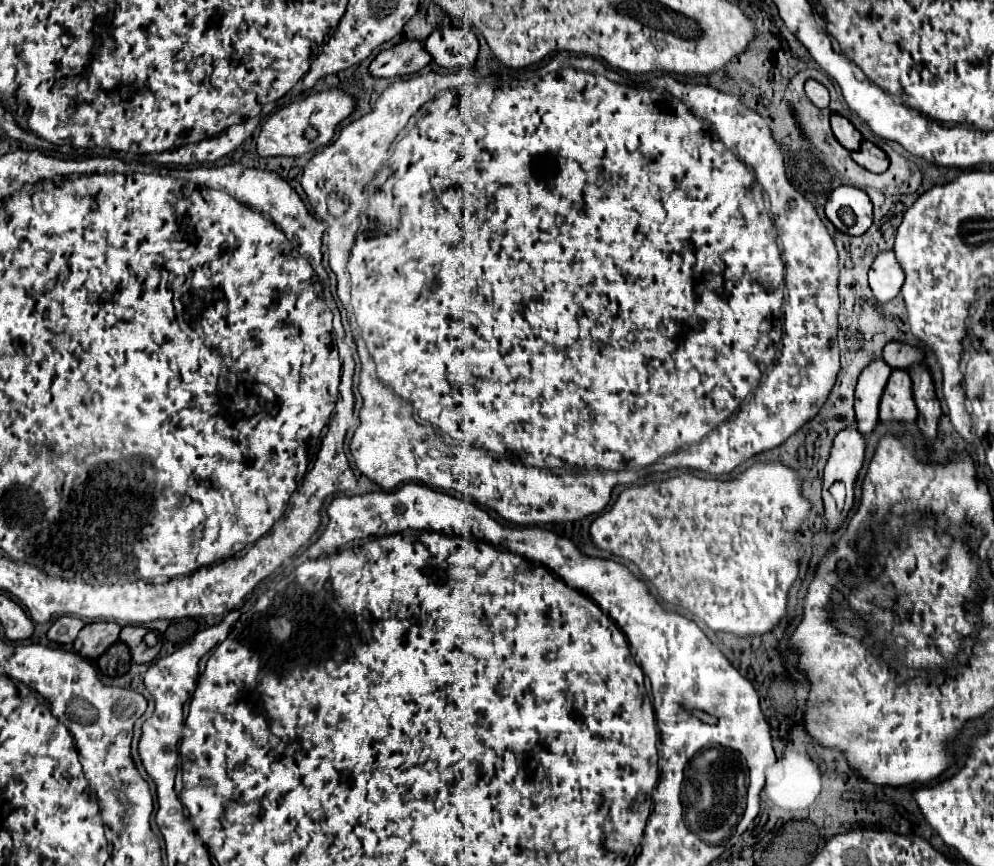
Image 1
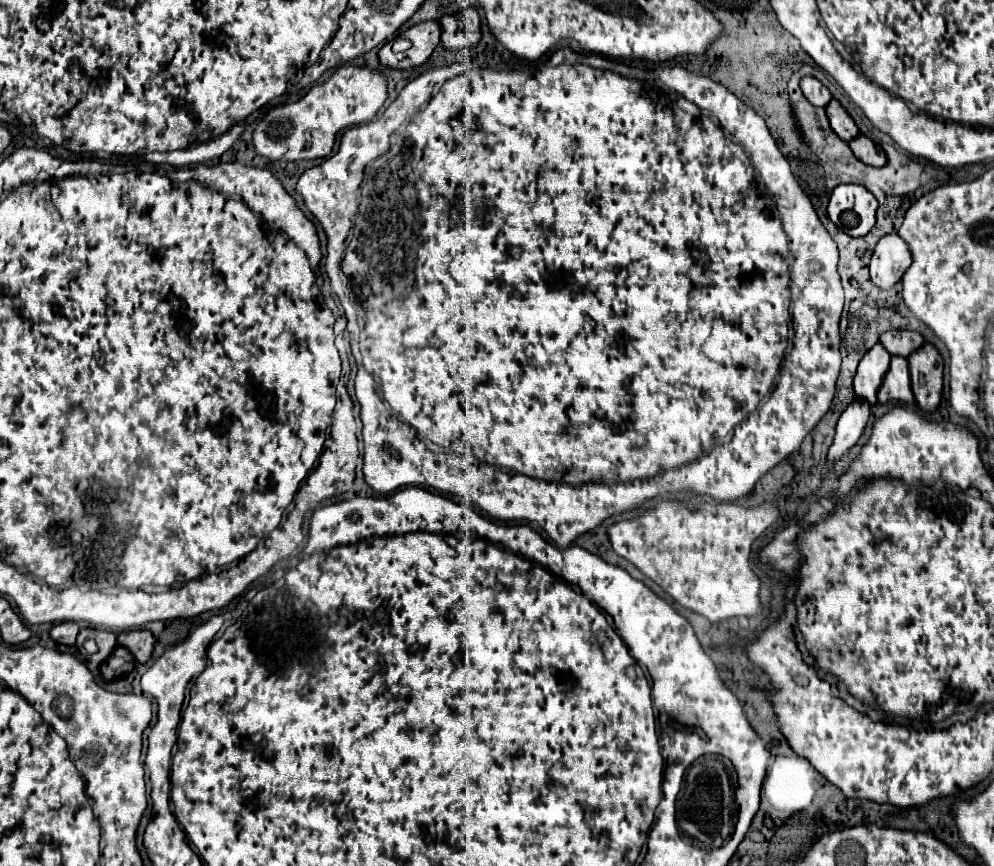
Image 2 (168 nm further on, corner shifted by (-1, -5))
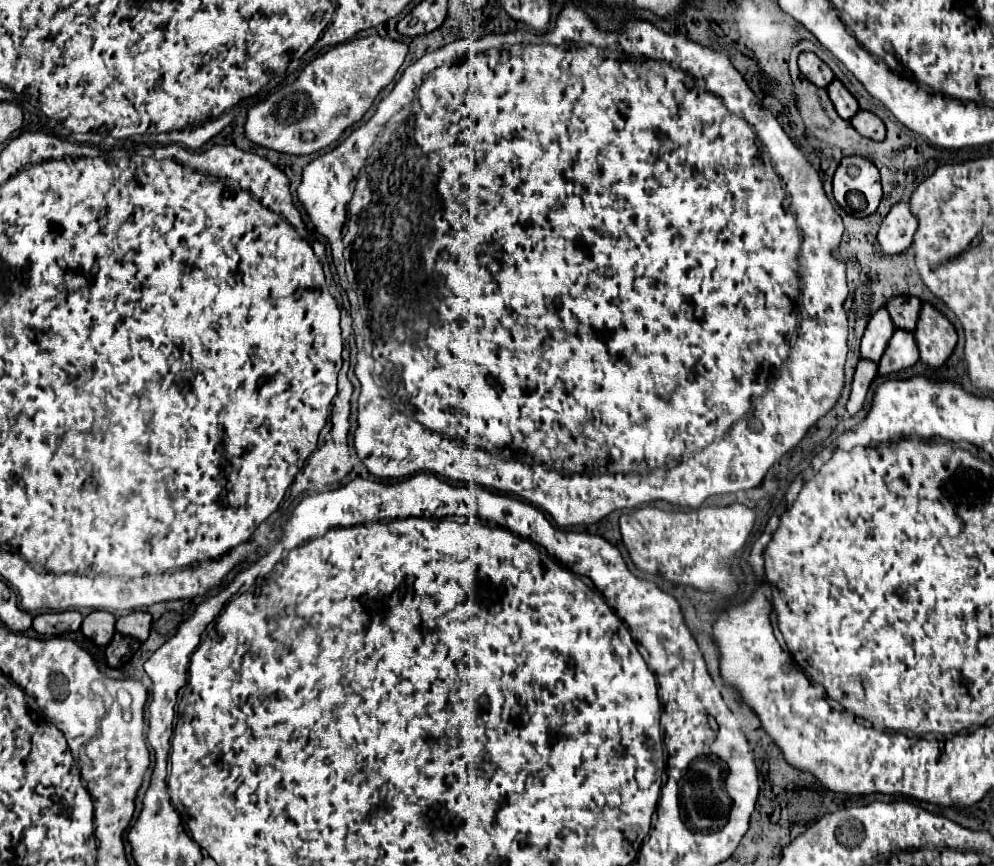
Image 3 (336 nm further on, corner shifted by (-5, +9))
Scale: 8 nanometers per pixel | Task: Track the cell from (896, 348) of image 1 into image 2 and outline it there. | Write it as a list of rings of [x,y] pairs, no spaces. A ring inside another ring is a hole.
[[[890,330],[880,336],[880,344],[890,352],[890,356],[908,358],[912,352],[924,346],[924,338],[910,330]]]

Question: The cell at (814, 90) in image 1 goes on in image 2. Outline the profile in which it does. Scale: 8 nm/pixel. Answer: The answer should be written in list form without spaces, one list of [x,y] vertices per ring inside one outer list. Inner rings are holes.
[[[812,76],[802,78],[800,88],[802,88],[804,96],[808,98],[808,102],[810,102],[810,104],[814,104],[814,106],[824,108],[824,106],[828,106],[828,102],[832,100],[830,90],[828,90],[828,88],[826,88],[822,82],[818,82],[816,78],[812,78]]]

